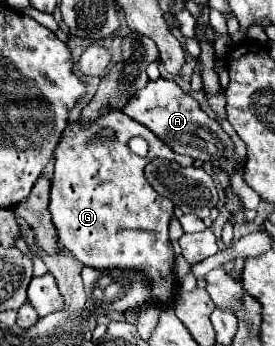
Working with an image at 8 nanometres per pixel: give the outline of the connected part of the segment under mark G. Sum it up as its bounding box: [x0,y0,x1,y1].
[50,111,194,305]

